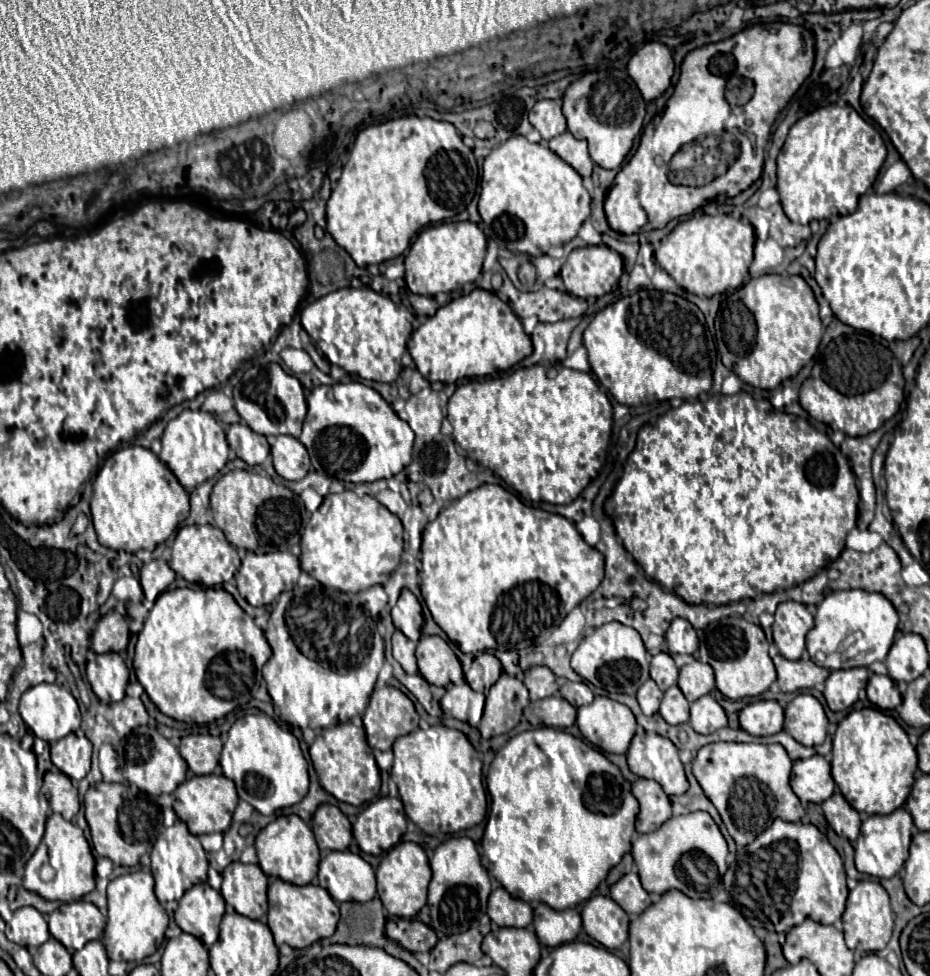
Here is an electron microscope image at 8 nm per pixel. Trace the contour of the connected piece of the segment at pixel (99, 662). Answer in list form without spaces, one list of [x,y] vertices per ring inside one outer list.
[[[100,654],[88,662],[86,680],[92,682],[92,690],[100,702],[120,702],[128,684],[128,668],[118,654]]]

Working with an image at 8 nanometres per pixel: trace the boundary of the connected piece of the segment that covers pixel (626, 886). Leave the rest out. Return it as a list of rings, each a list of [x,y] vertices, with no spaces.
[[[630,872],[622,876],[612,888],[610,888],[612,900],[616,900],[628,914],[642,914],[652,902],[650,894],[642,888],[640,878],[636,872]]]

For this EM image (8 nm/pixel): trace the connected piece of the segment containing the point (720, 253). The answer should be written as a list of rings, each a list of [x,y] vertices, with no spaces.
[[[728,214],[716,216],[694,216],[682,220],[660,244],[654,258],[664,268],[674,282],[690,294],[714,296],[724,294],[728,288],[738,288],[748,278],[748,260],[744,254],[744,244],[750,240],[750,252],[754,248],[754,230],[746,220],[736,220]]]

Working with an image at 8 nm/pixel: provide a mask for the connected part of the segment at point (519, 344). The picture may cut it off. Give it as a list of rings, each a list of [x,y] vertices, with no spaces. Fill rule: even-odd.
[[[476,288],[468,296],[452,300],[428,318],[408,340],[408,352],[418,372],[428,382],[452,384],[460,378],[490,376],[510,370],[532,354],[532,340],[524,332],[520,318],[496,294]]]

